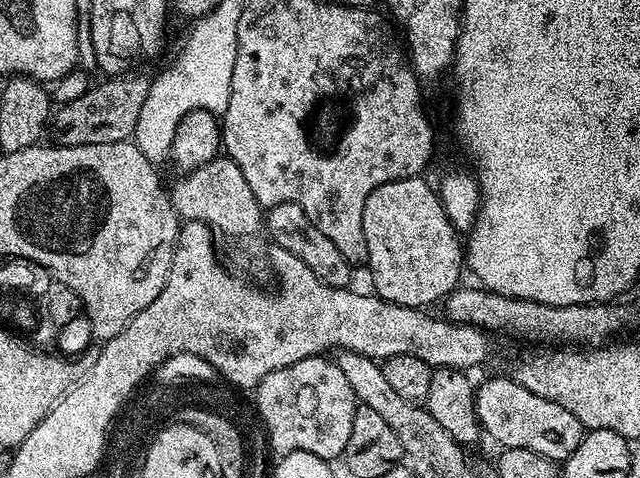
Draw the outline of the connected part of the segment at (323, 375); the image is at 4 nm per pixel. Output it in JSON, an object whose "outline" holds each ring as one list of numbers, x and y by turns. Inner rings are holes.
{"outline":[[326,356,296,360,288,368,276,368,260,380,256,388,256,411,268,435,268,446,275,455,312,452,327,460,341,459,346,453,352,420,359,403,337,361]]}

